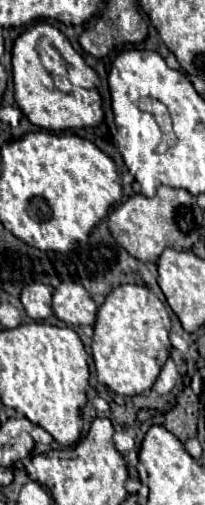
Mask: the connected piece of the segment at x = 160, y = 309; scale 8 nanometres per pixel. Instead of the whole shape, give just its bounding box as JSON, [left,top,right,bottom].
[93,285,169,395]

